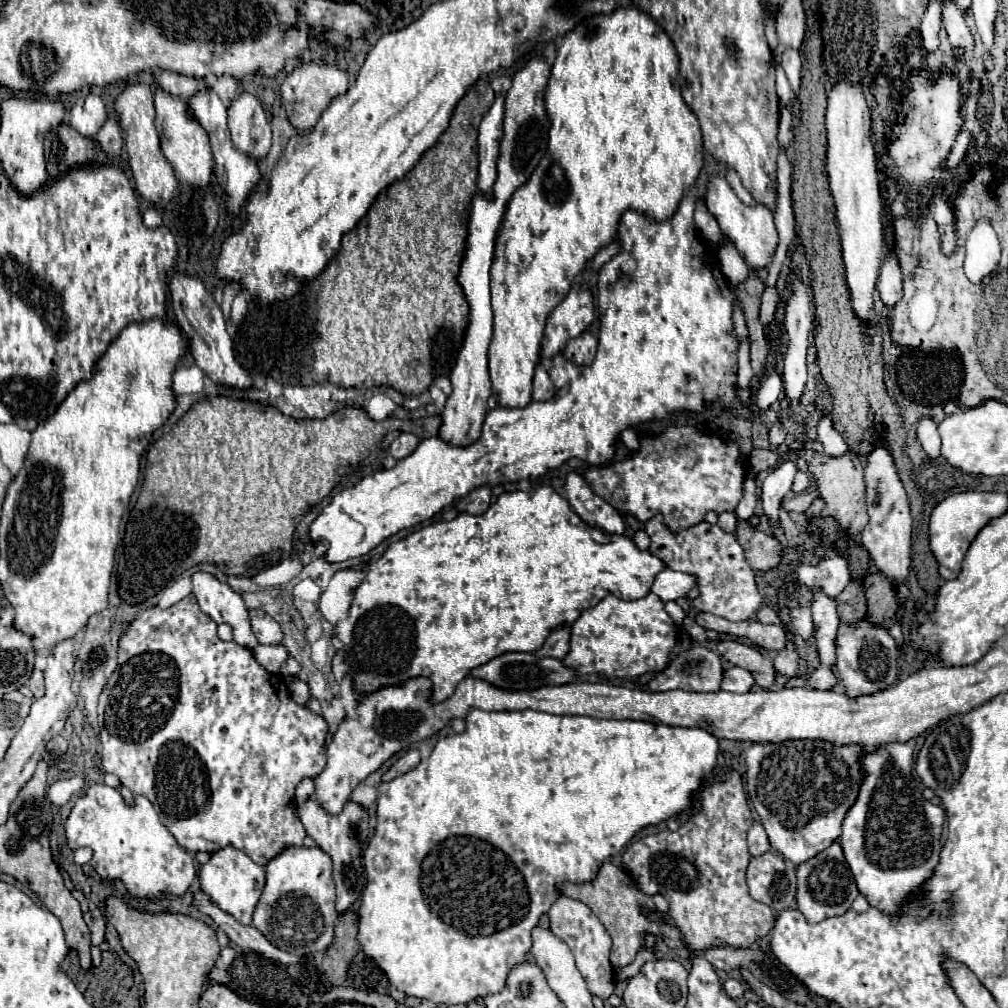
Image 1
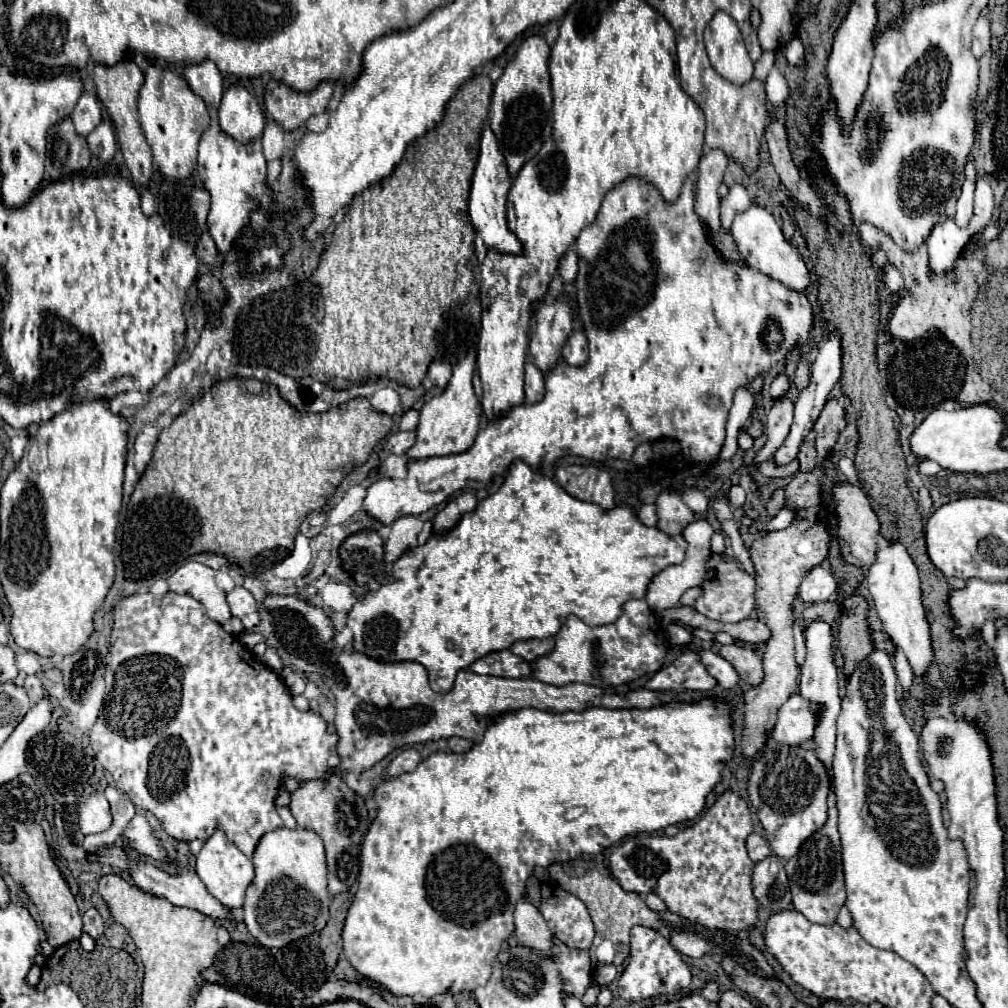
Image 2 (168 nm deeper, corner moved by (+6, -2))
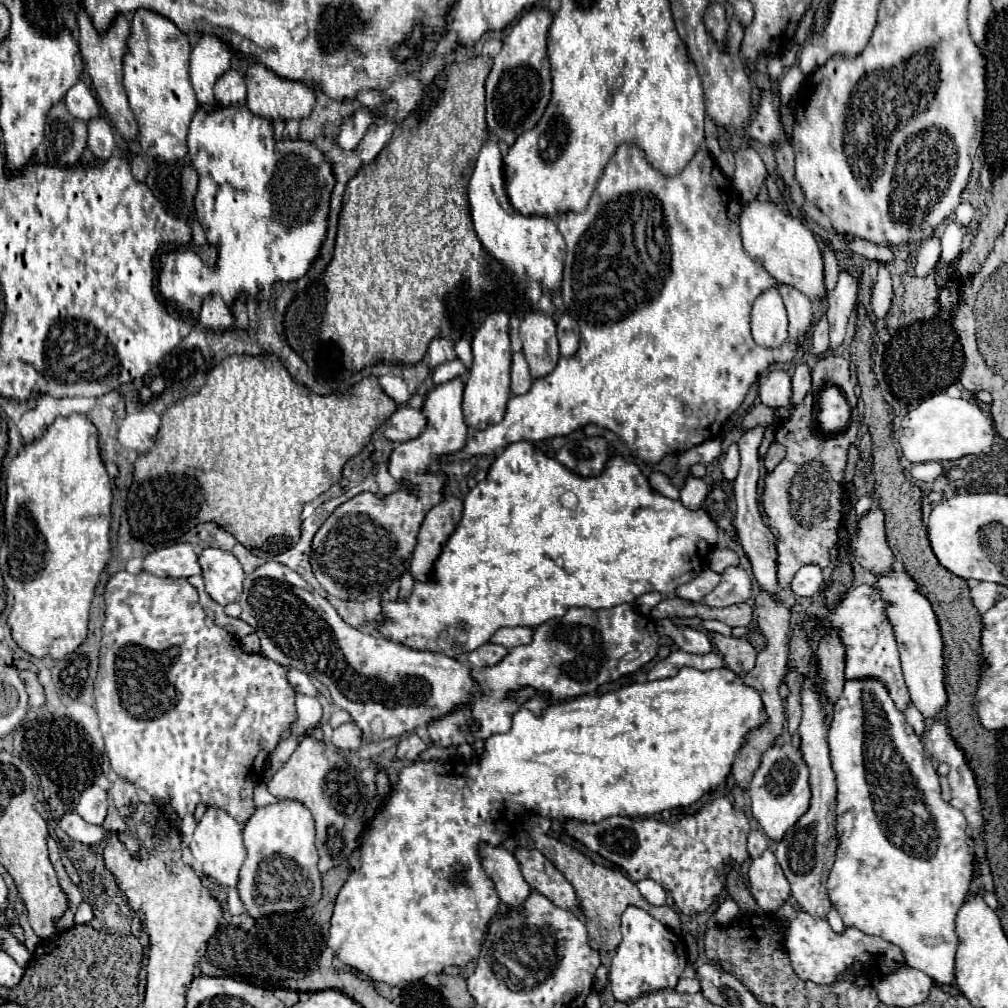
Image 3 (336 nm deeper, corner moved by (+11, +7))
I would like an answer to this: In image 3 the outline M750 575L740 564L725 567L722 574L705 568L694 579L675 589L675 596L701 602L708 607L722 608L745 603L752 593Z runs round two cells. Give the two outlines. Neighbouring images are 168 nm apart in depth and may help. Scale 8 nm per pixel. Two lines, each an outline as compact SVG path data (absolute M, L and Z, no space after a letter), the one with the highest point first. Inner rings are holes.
M740 564L725 567L720 582L701 600L708 607L722 608L745 603L752 593L750 575Z
M705 568L694 579L688 583L680 585L675 589L675 596L691 601L692 603L701 602L703 597L714 590L716 584L720 582L721 574L718 574L710 568Z

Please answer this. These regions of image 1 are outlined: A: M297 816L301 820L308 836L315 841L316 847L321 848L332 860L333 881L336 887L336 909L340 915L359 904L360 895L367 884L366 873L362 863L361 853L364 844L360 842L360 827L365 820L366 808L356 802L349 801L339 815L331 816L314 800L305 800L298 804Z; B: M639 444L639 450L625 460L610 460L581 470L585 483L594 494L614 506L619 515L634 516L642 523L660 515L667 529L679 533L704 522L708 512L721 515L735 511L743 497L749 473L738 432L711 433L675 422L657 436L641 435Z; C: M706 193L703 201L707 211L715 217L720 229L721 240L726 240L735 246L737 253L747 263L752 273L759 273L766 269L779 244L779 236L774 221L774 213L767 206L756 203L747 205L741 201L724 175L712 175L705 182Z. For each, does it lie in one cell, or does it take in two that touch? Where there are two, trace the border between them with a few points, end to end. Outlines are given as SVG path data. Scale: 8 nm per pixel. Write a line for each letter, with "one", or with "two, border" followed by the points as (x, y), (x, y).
A: one
B: one
C: one

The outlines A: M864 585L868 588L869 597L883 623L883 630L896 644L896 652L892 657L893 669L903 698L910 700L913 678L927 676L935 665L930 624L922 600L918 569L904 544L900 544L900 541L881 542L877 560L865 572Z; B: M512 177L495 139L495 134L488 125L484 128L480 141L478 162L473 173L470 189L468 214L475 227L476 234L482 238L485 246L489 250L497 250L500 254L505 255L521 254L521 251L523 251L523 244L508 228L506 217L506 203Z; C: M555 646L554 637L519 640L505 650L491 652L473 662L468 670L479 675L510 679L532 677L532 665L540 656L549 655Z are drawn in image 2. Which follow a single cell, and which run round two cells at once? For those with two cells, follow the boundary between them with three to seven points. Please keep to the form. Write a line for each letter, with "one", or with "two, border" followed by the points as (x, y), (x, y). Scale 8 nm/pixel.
A: two, border (896, 647), (904, 653), (915, 677)
B: one
C: two, border (508, 649), (519, 656), (529, 663)

